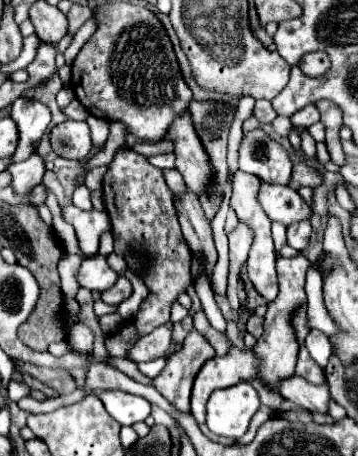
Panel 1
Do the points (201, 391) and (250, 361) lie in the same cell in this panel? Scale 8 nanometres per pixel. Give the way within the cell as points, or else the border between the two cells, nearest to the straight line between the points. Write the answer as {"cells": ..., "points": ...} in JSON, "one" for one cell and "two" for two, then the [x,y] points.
{"cells":"one","points":[[213,383]]}

